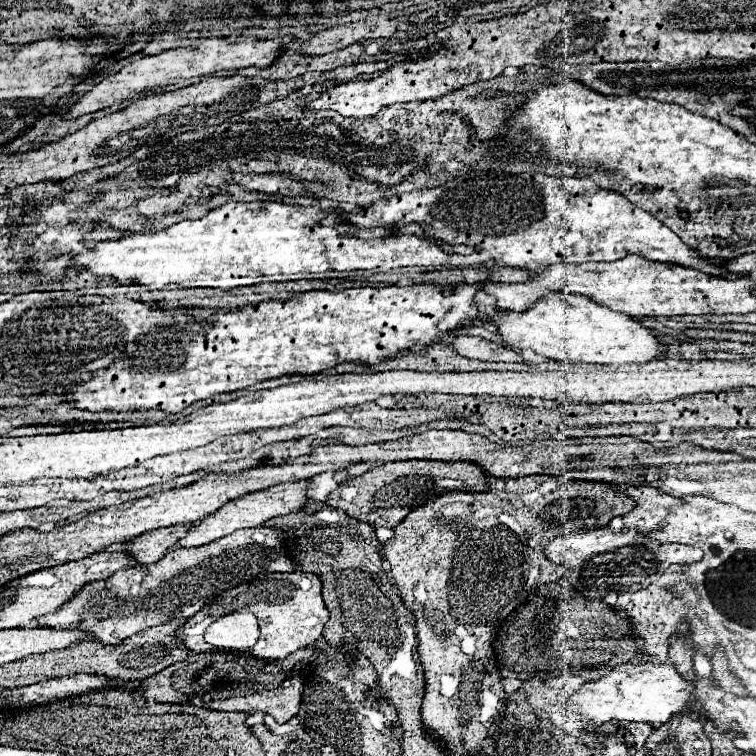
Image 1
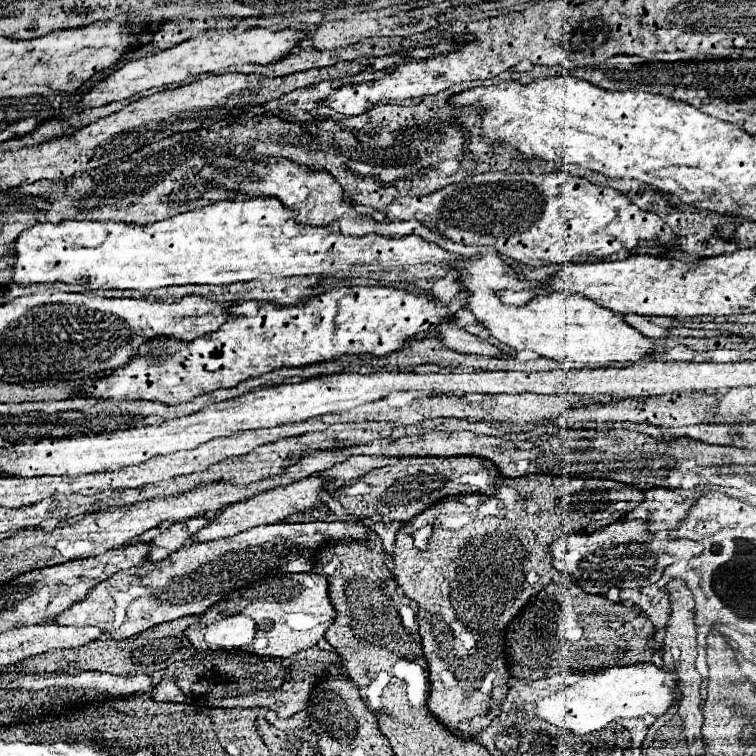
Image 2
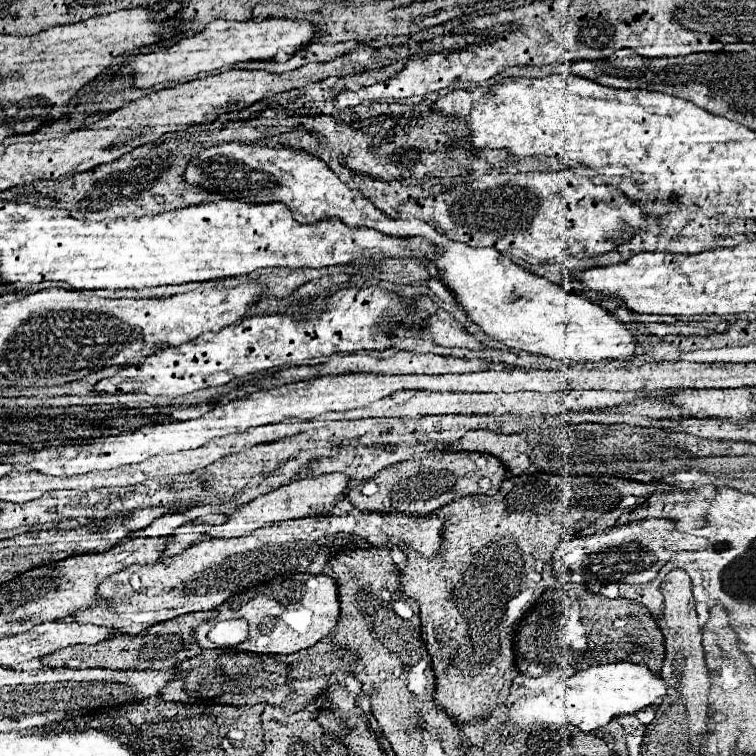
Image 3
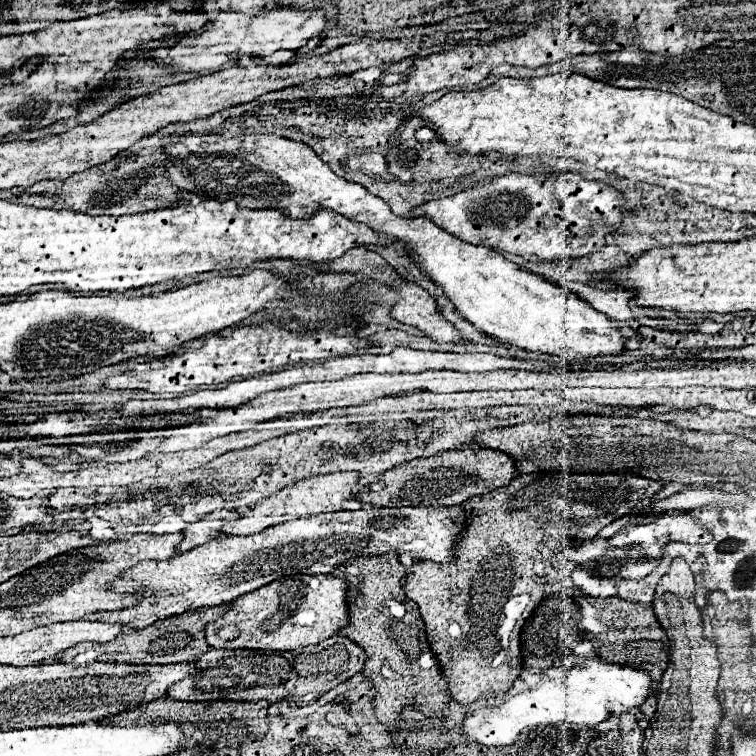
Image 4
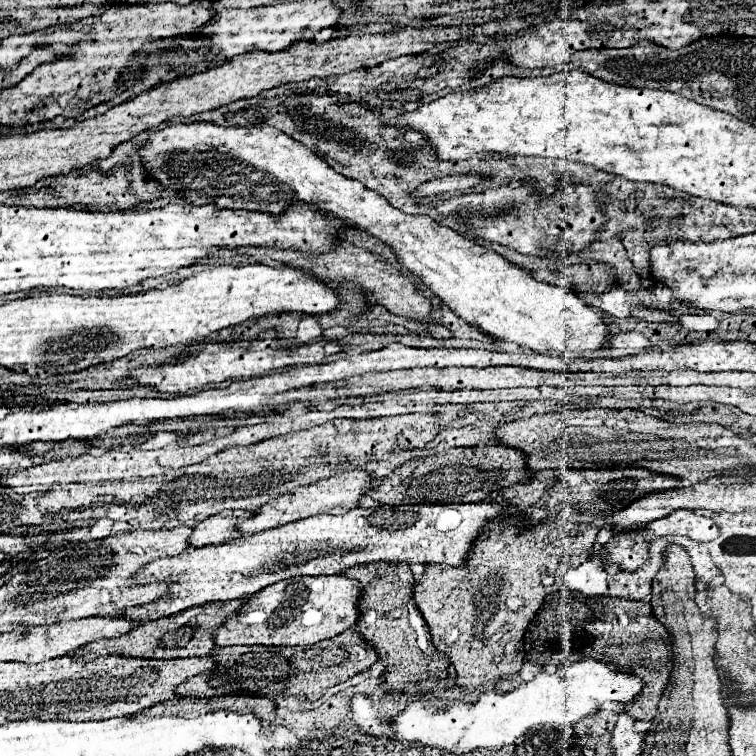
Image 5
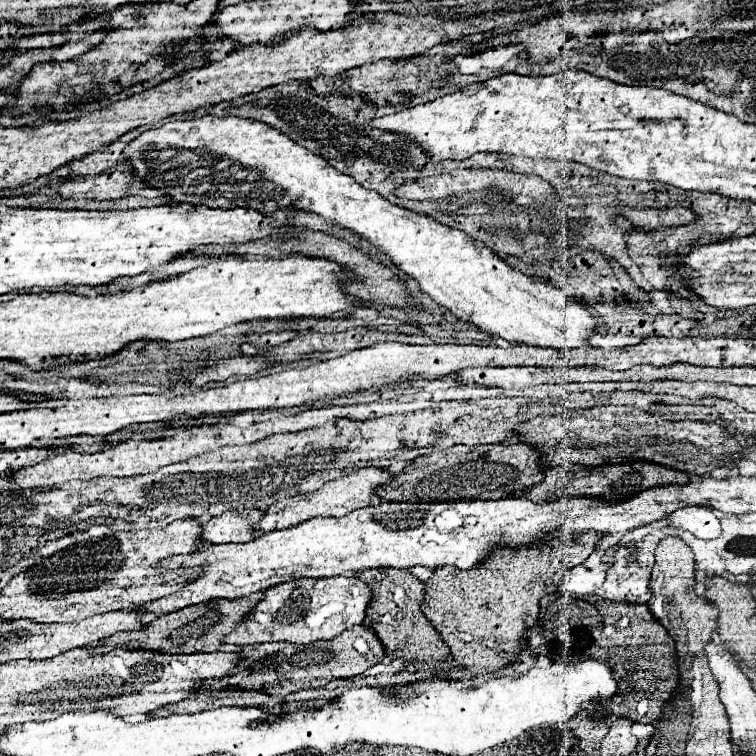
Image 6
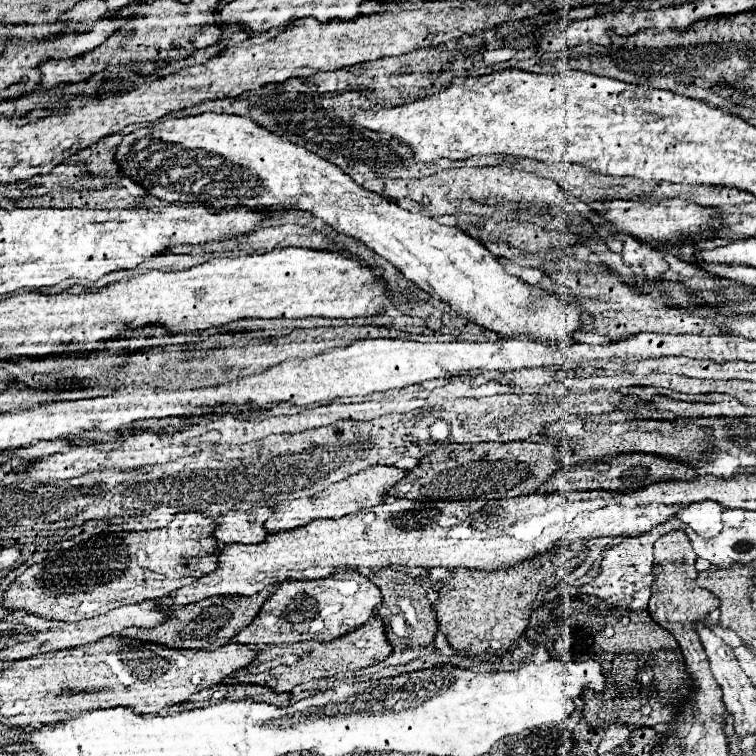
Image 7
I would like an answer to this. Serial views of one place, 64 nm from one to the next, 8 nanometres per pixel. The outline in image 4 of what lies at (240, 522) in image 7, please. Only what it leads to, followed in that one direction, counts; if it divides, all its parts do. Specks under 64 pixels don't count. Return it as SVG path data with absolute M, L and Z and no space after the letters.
M200 520L194 524L188 524L182 530L182 542L178 544L178 552L186 552L192 550L198 544L206 544L210 540L214 540L216 536L220 536L220 528L224 526L224 520Z

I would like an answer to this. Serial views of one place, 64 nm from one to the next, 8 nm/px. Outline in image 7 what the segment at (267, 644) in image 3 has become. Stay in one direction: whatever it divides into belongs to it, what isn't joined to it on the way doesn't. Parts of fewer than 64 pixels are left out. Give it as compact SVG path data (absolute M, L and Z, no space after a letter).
M338 572L320 580L282 582L262 604L258 616L234 636L236 644L278 644L278 642L330 642L372 618L374 608L382 602L380 590L360 572Z

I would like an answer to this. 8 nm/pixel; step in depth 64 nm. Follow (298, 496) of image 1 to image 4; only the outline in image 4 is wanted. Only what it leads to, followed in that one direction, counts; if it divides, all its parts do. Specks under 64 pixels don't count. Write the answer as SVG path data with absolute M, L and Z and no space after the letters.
M334 472L334 474L324 474L324 476L312 476L302 482L290 484L278 494L272 494L268 498L262 498L258 504L254 504L244 516L240 514L238 520L228 522L222 526L222 534L228 536L250 536L256 532L262 532L268 526L294 520L294 518L304 518L320 512L336 512L342 508L342 502L352 498L352 492L358 492L358 474L356 472Z

